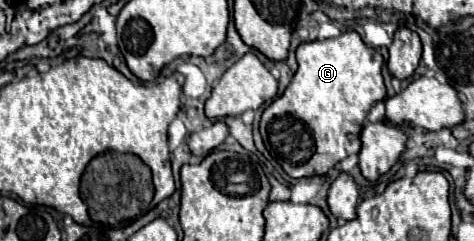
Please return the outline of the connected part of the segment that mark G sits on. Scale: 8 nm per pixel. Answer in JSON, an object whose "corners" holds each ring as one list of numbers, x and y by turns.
{"corners":[[346,31,338,37,324,41,300,43,296,49,298,71,294,73,286,91,272,101,260,119,260,135,264,139,270,155,280,163,280,167,290,177,316,177,326,175,336,163,360,151,360,131,364,127,370,107,387,98,387,90,382,79,382,55,370,49,356,31]]}

